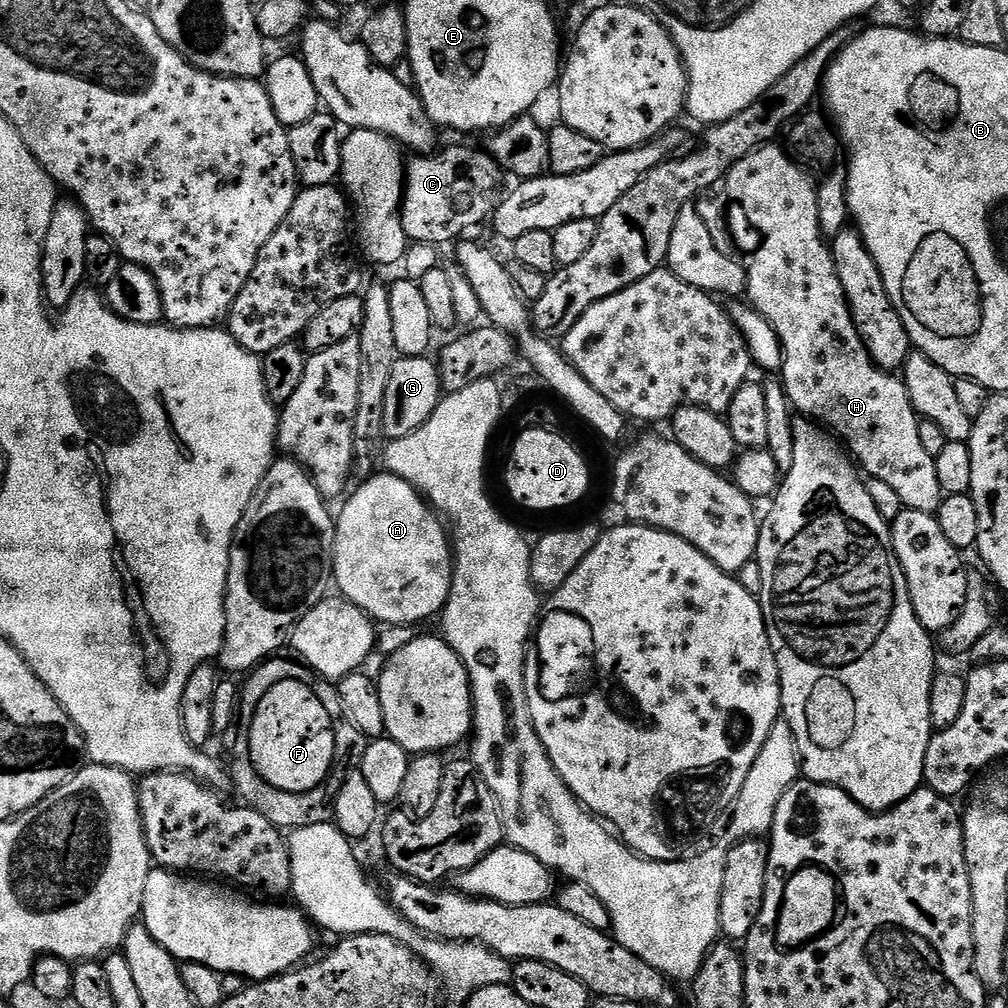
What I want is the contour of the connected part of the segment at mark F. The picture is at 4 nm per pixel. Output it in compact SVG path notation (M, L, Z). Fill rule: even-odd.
M297 680L278 682L261 702L249 730L249 754L258 774L270 786L293 794L312 794L333 771L335 727L314 690Z

